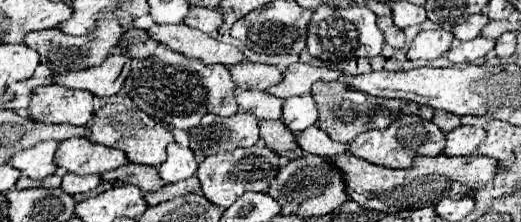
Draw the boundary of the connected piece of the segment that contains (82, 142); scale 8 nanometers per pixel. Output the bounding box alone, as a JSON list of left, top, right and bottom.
[54,137,128,175]

